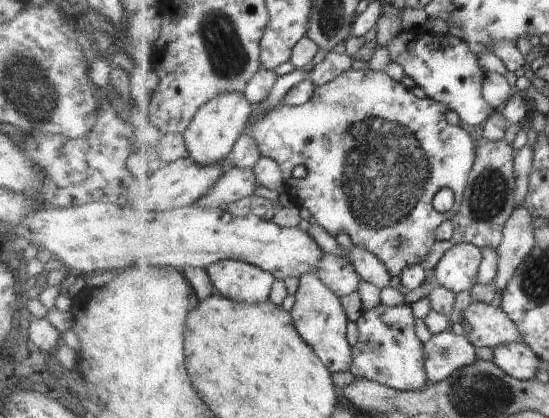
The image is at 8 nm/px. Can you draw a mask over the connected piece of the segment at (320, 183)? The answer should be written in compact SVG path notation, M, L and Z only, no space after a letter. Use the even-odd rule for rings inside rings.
M374 69L369 70L348 70L346 73L343 73L342 75L339 75L334 81L331 81L330 83L327 83L323 86L318 86L318 89L316 90L316 93L314 94L314 97L304 105L301 106L292 106L290 103L286 103L286 101L282 101L278 107L274 107L274 109L270 109L268 111L268 115L264 115L264 117L260 117L258 121L251 121L251 125L248 125L248 128L246 129L246 133L248 133L248 129L252 130L252 135L256 137L256 141L258 141L258 145L260 145L260 151L262 151L262 155L271 157L272 159L276 159L278 163L280 163L280 167L282 167L282 171L284 172L284 179L286 180L286 187L288 190L286 191L290 195L290 201L291 203L294 203L298 205L298 207L301 207L304 209L308 209L313 217L316 219L317 223L324 227L334 238L337 238L338 235L342 233L348 233L350 237L352 237L354 243L356 245L360 245L360 247L366 247L366 249L372 251L374 255L377 255L383 262L386 267L388 267L388 271L392 274L392 277L398 277L399 275L402 275L404 273L404 269L406 267L412 267L412 265L421 265L423 266L424 263L427 262L428 255L432 253L432 247L436 245L436 241L439 239L439 229L440 226L443 225L444 222L450 221L454 219L460 211L463 210L464 202L466 201L466 195L467 195L467 189L468 189L468 181L470 181L472 171L474 171L474 166L476 165L476 157L478 153L476 153L476 145L477 145L477 132L469 129L468 127L465 127L464 125L456 127L455 125L452 125L450 121L448 121L448 113L450 112L450 107L446 107L444 103L438 103L435 99L432 99L431 97L426 96L424 99L420 99L412 89L408 89L404 83L401 81L396 81L396 79L392 79L388 73L385 72L378 72L374 71ZM447 188L452 190L452 193L454 193L455 197L455 203L454 206L450 211L447 213L442 213L440 211L436 210L436 207L434 207L434 197L442 191L442 189Z

